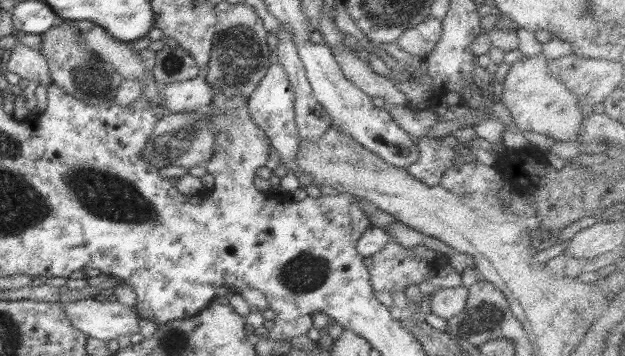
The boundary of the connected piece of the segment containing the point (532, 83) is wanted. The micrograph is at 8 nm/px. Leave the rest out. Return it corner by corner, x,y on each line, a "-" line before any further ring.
539,52
533,57
521,55
510,65
503,78
500,102
510,113
517,132
533,131
557,142
573,141
579,134
583,113
576,97
566,90
565,84
549,70
547,59

